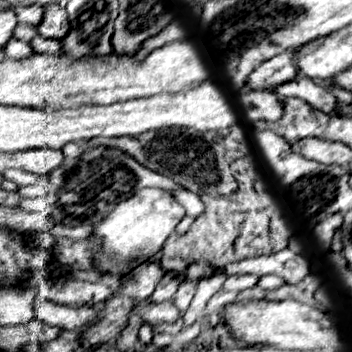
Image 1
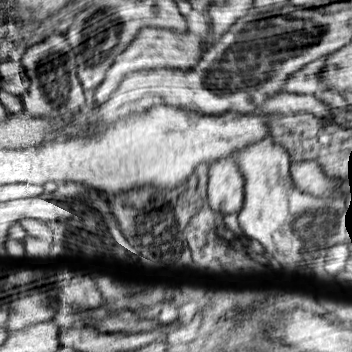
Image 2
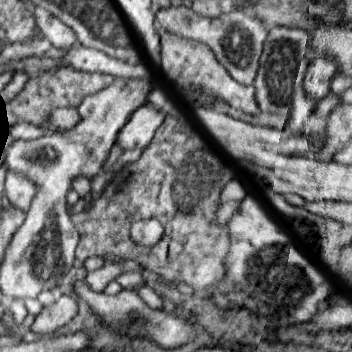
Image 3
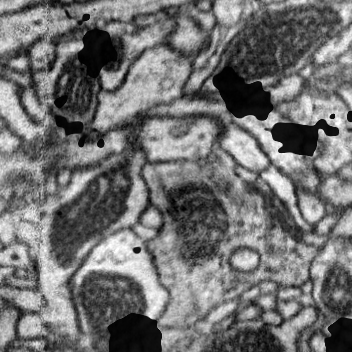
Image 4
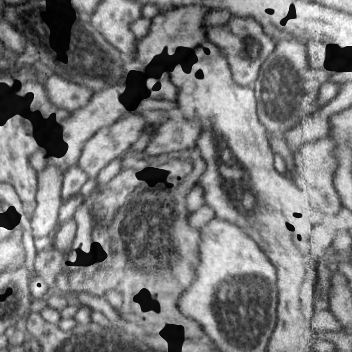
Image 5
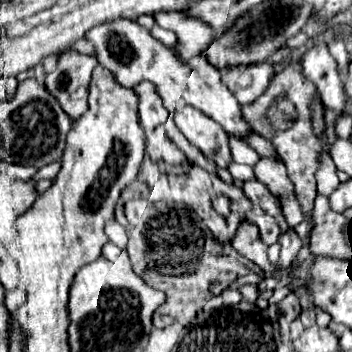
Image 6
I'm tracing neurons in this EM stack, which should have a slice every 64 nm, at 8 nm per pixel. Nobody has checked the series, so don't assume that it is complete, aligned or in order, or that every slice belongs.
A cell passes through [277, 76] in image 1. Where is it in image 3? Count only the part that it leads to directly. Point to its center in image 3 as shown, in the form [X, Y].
[60, 37]

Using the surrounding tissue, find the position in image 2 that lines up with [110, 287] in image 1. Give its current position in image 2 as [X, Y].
[132, 306]

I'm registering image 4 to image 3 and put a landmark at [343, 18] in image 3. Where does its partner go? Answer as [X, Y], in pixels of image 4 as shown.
[26, 2]

